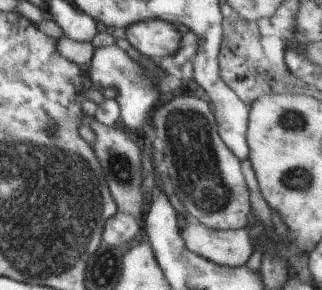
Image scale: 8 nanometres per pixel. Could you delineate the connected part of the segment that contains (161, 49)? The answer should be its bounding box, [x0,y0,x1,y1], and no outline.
[122,19,182,62]

